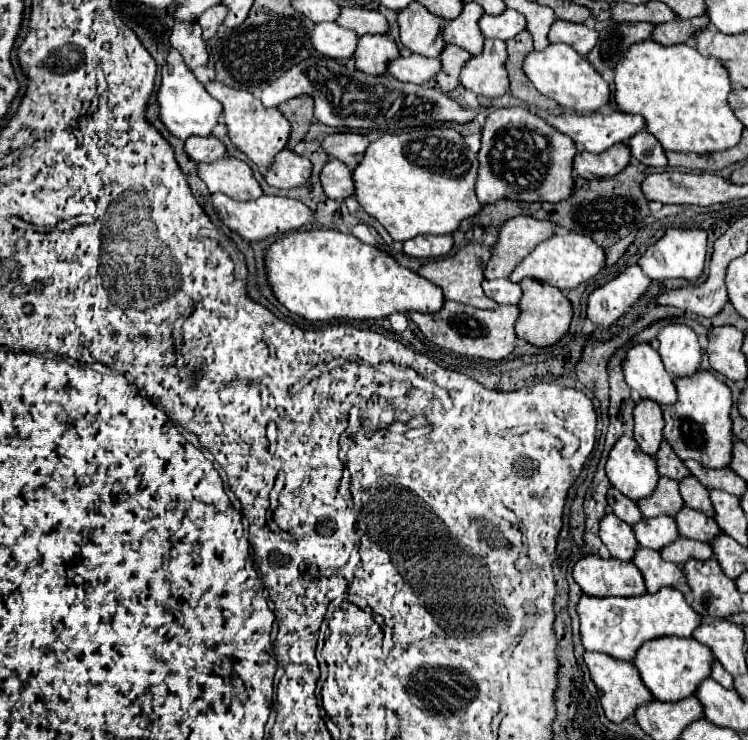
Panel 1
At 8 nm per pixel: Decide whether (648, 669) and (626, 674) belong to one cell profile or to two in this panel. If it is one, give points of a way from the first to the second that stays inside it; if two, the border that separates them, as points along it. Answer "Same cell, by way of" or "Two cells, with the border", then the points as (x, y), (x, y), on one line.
Two cells, with the border (633, 662), (633, 665), (635, 665), (637, 671), (639, 672), (640, 680), (645, 684), (645, 687), (649, 689), (650, 694), (653, 694), (654, 698)

